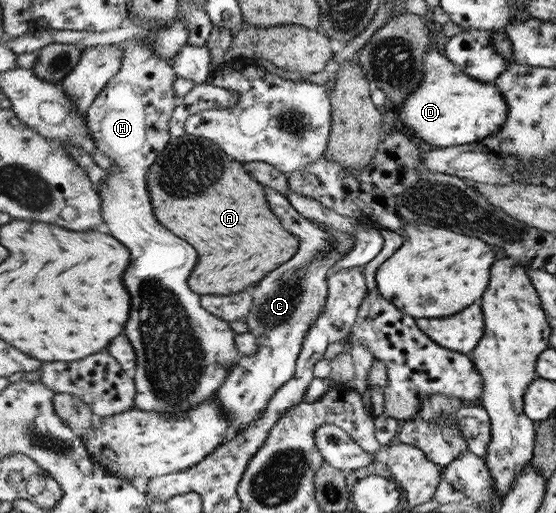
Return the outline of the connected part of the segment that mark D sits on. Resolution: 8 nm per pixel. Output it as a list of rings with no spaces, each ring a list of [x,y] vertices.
[[[431,34],[429,39],[429,50],[423,58],[423,80],[415,92],[397,106],[403,128],[408,128],[409,134],[435,148],[475,143],[501,131],[509,112],[502,90],[493,83],[474,80],[474,77],[467,75],[459,65],[434,48]]]

